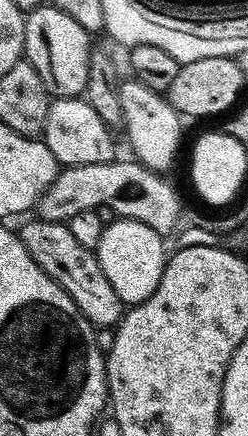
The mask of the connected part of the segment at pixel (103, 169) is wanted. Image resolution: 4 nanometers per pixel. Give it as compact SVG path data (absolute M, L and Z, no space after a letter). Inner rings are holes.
M113 160L106 164L69 166L57 173L55 180L38 203L39 217L45 222L67 223L78 212L96 210L102 204L114 208L120 218L129 218L150 227L156 234L172 236L180 222L180 194L164 179L163 173L149 170L140 162ZM169 234L169 235L168 235Z

